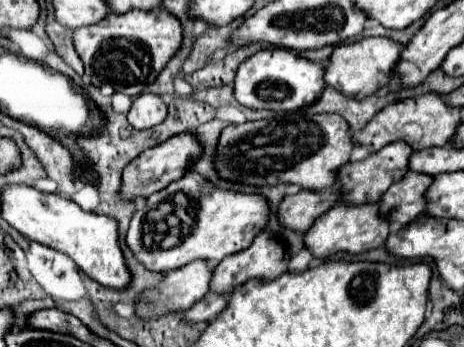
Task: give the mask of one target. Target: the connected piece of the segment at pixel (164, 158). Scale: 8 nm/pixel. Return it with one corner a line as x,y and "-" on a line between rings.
174,135
174,139
168,139
164,141
162,145
156,145
148,151
144,151
142,155
138,155
134,161
130,161
126,167
124,167
124,173
122,173
122,187
120,187
120,197
124,201
136,201
138,197
150,197
152,193
168,187
172,181
180,179
190,163
202,153
202,145
196,143
196,137
194,135

